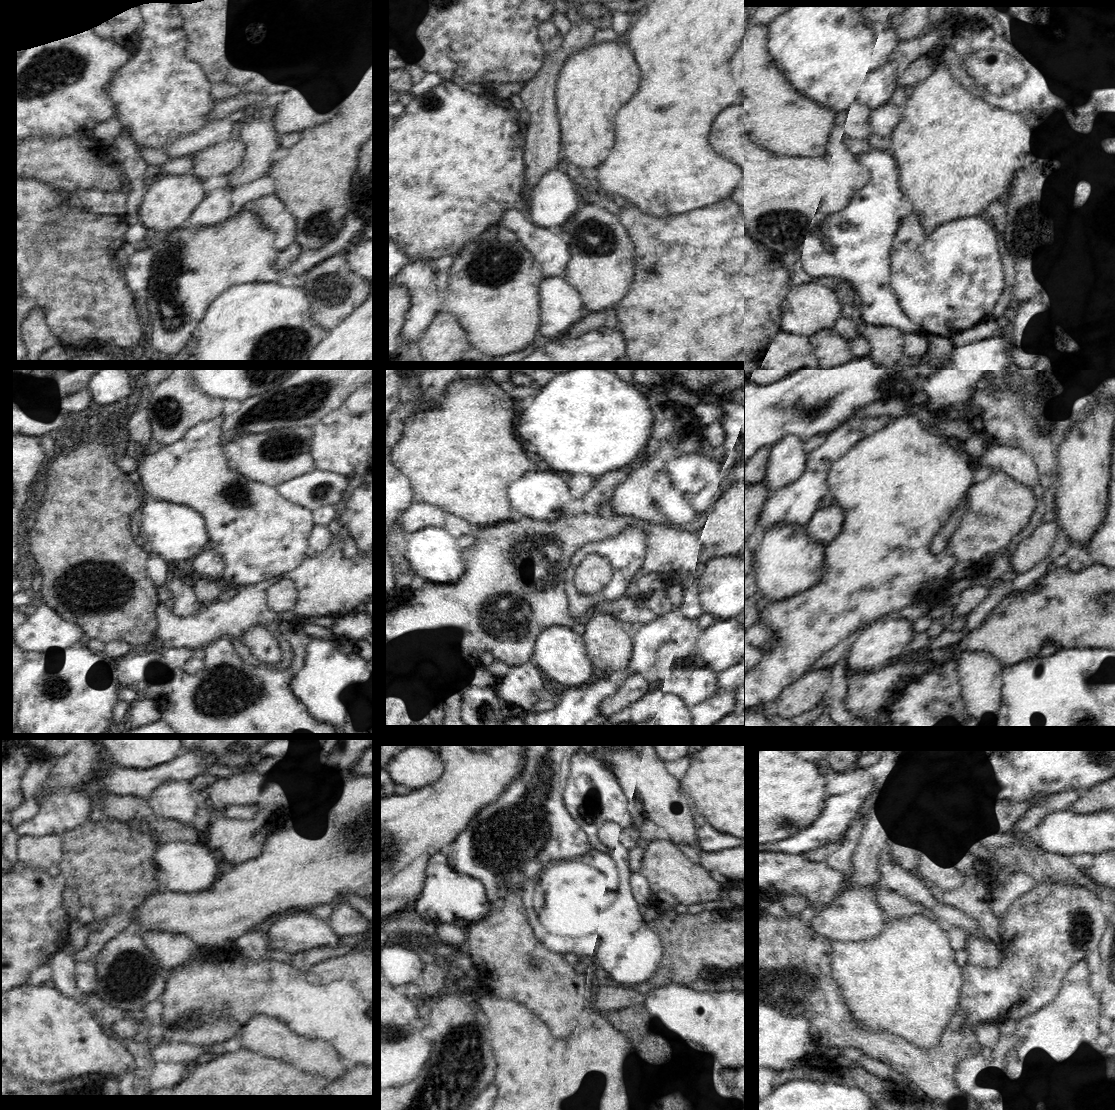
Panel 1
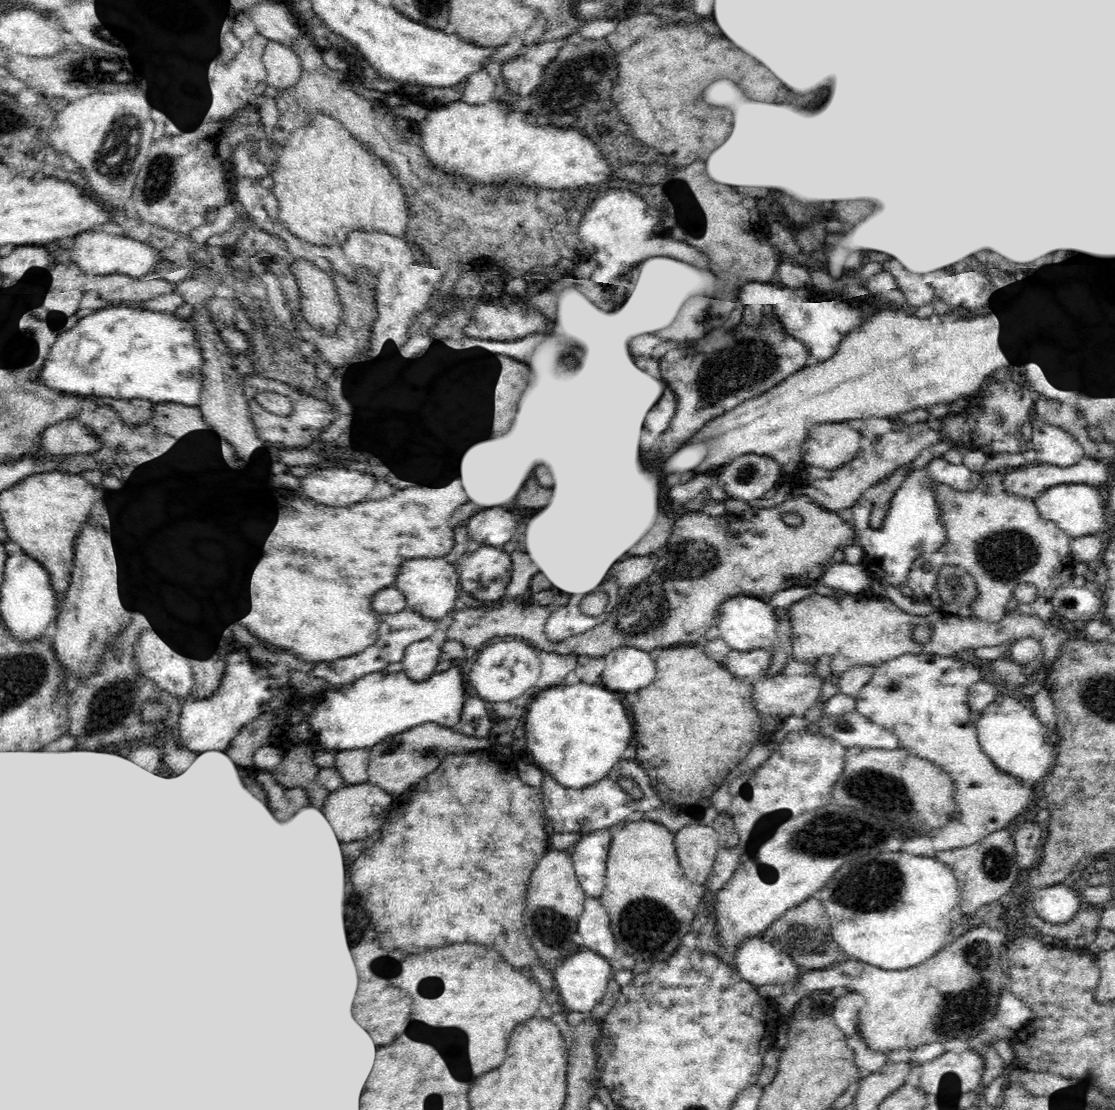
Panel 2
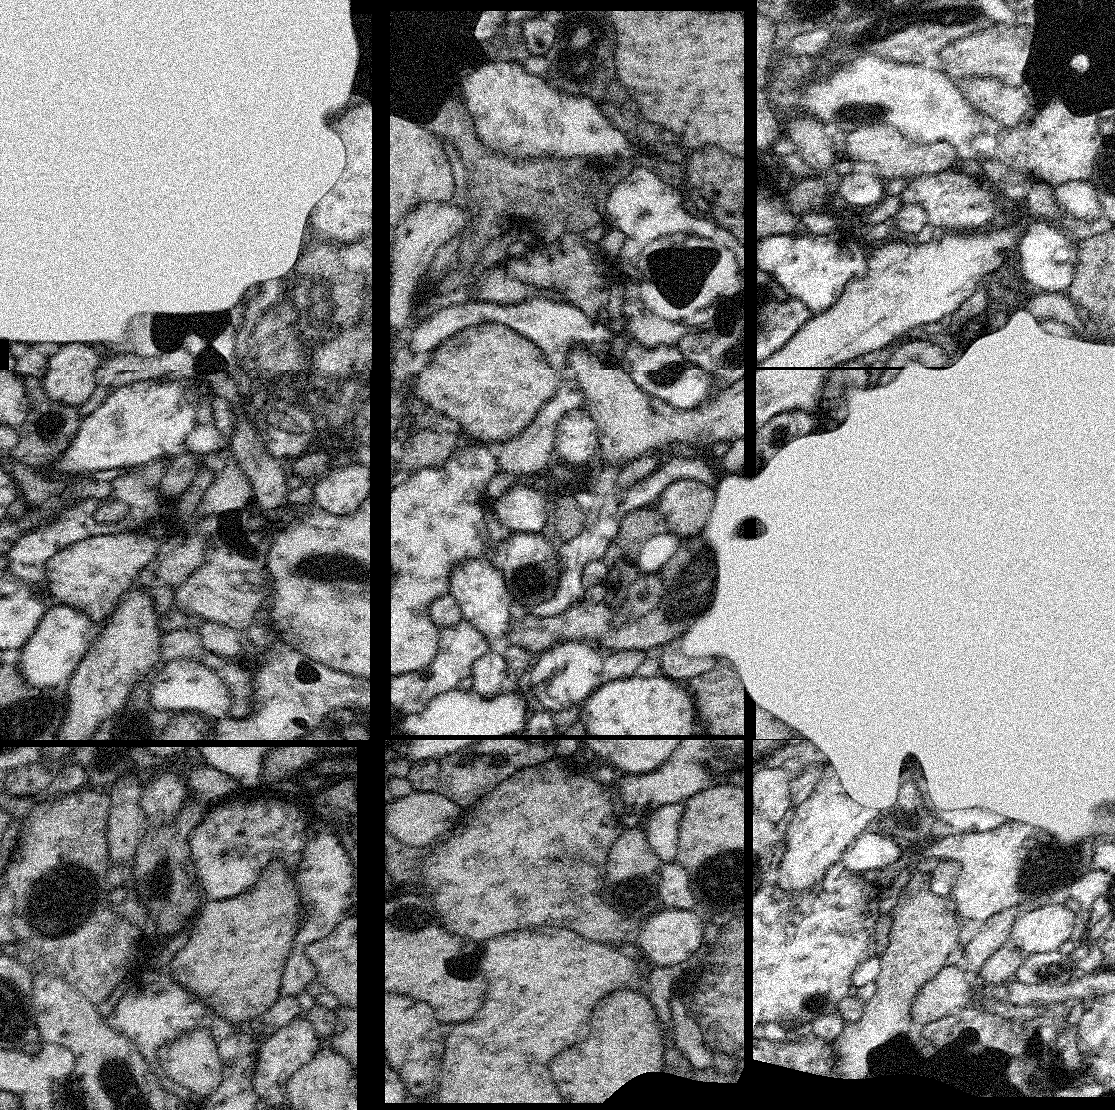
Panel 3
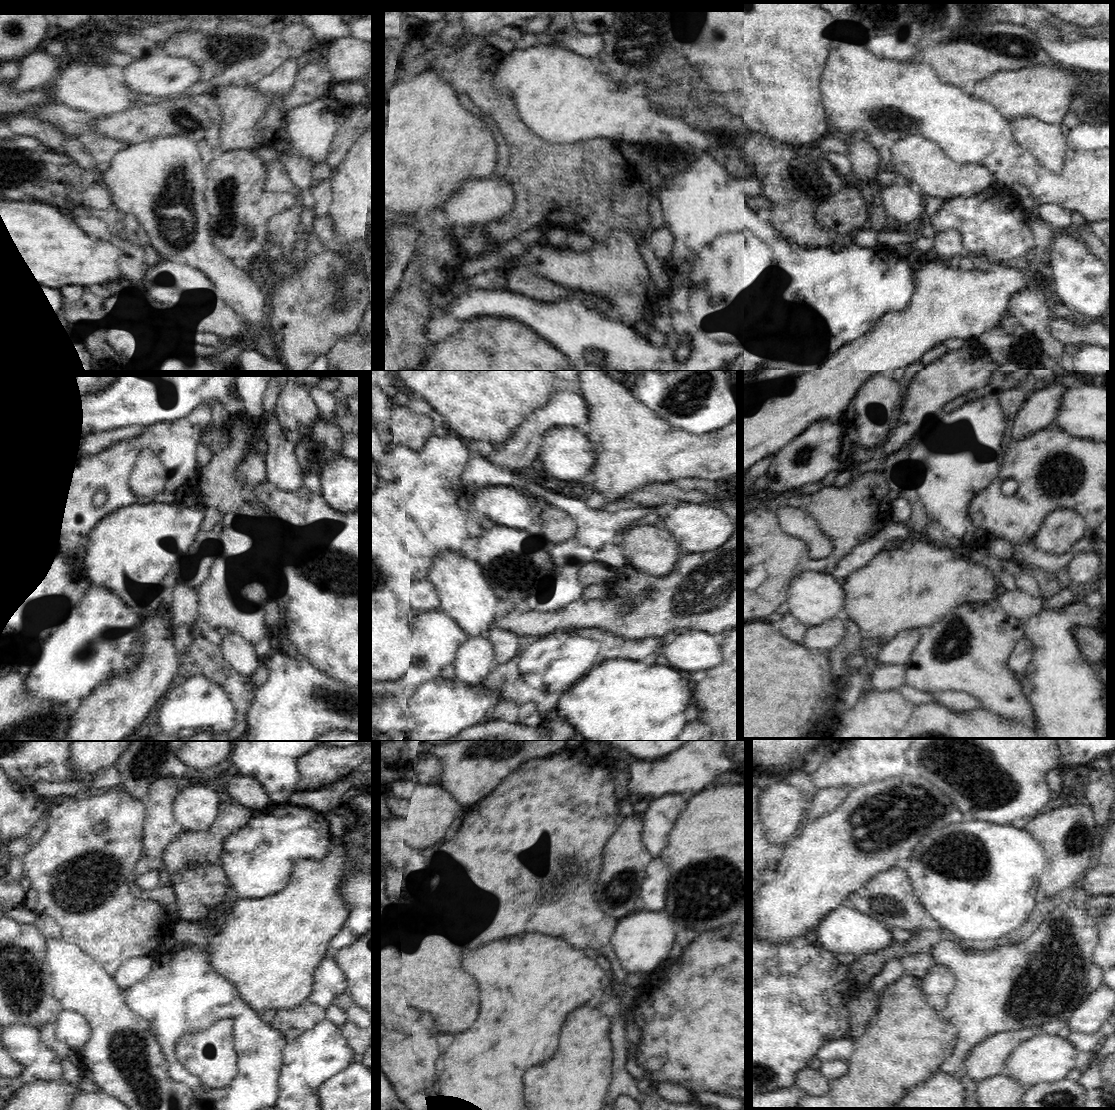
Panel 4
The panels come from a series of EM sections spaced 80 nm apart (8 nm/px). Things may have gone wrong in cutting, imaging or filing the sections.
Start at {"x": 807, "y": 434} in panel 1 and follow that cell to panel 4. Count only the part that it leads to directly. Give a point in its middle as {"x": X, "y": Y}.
{"x": 439, "y": 709}

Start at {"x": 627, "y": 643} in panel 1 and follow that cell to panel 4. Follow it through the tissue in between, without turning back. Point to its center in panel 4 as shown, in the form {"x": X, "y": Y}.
{"x": 650, "y": 549}

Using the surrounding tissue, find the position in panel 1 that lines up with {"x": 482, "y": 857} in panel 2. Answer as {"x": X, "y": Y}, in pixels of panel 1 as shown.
{"x": 682, "y": 294}

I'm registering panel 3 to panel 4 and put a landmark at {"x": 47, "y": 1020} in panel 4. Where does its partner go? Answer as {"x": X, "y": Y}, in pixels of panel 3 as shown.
{"x": 36, "y": 1053}

